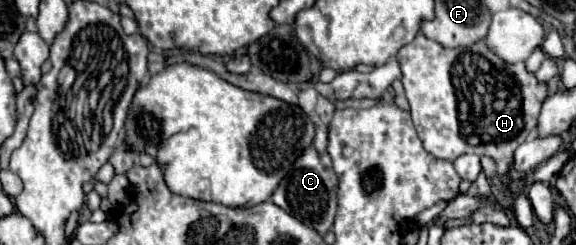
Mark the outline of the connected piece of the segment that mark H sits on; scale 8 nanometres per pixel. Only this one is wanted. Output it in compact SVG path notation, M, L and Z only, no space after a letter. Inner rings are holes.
M418 34L410 44L400 48L396 60L402 68L402 84L410 102L412 122L424 148L432 156L450 162L462 154L486 154L496 160L498 174L508 174L514 150L526 140L530 132L536 130L548 86L538 84L536 76L526 72L524 62L506 64L484 42L476 42L466 48L444 48L424 34Z

